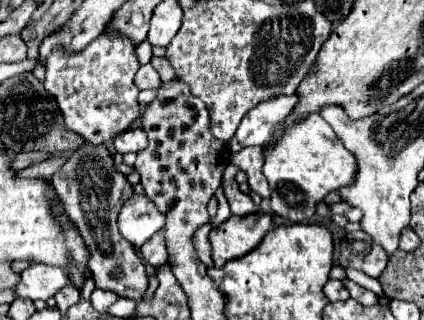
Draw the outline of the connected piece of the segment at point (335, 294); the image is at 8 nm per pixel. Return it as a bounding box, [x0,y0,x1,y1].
[325,279,349,301]

